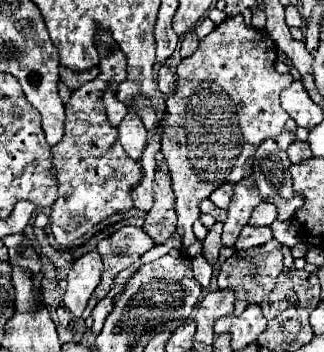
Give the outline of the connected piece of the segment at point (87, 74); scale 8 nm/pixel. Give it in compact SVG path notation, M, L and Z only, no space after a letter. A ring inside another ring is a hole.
M61 66L61 68L59 68L59 74L61 74L61 82L63 82L65 86L69 86L71 90L77 90L77 88L81 88L83 84L91 82L93 78L97 78L97 74L99 74L99 68L95 66L95 68L91 68L91 70L75 72L75 70L71 70L71 68L65 68L65 66Z

